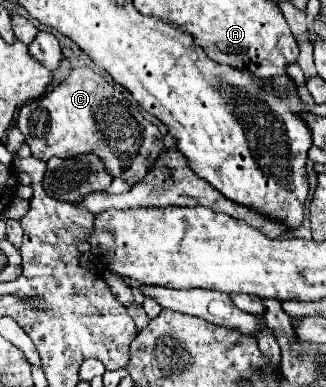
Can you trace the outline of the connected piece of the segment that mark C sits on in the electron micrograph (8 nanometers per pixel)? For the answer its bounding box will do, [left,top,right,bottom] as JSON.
[16,67,162,185]

